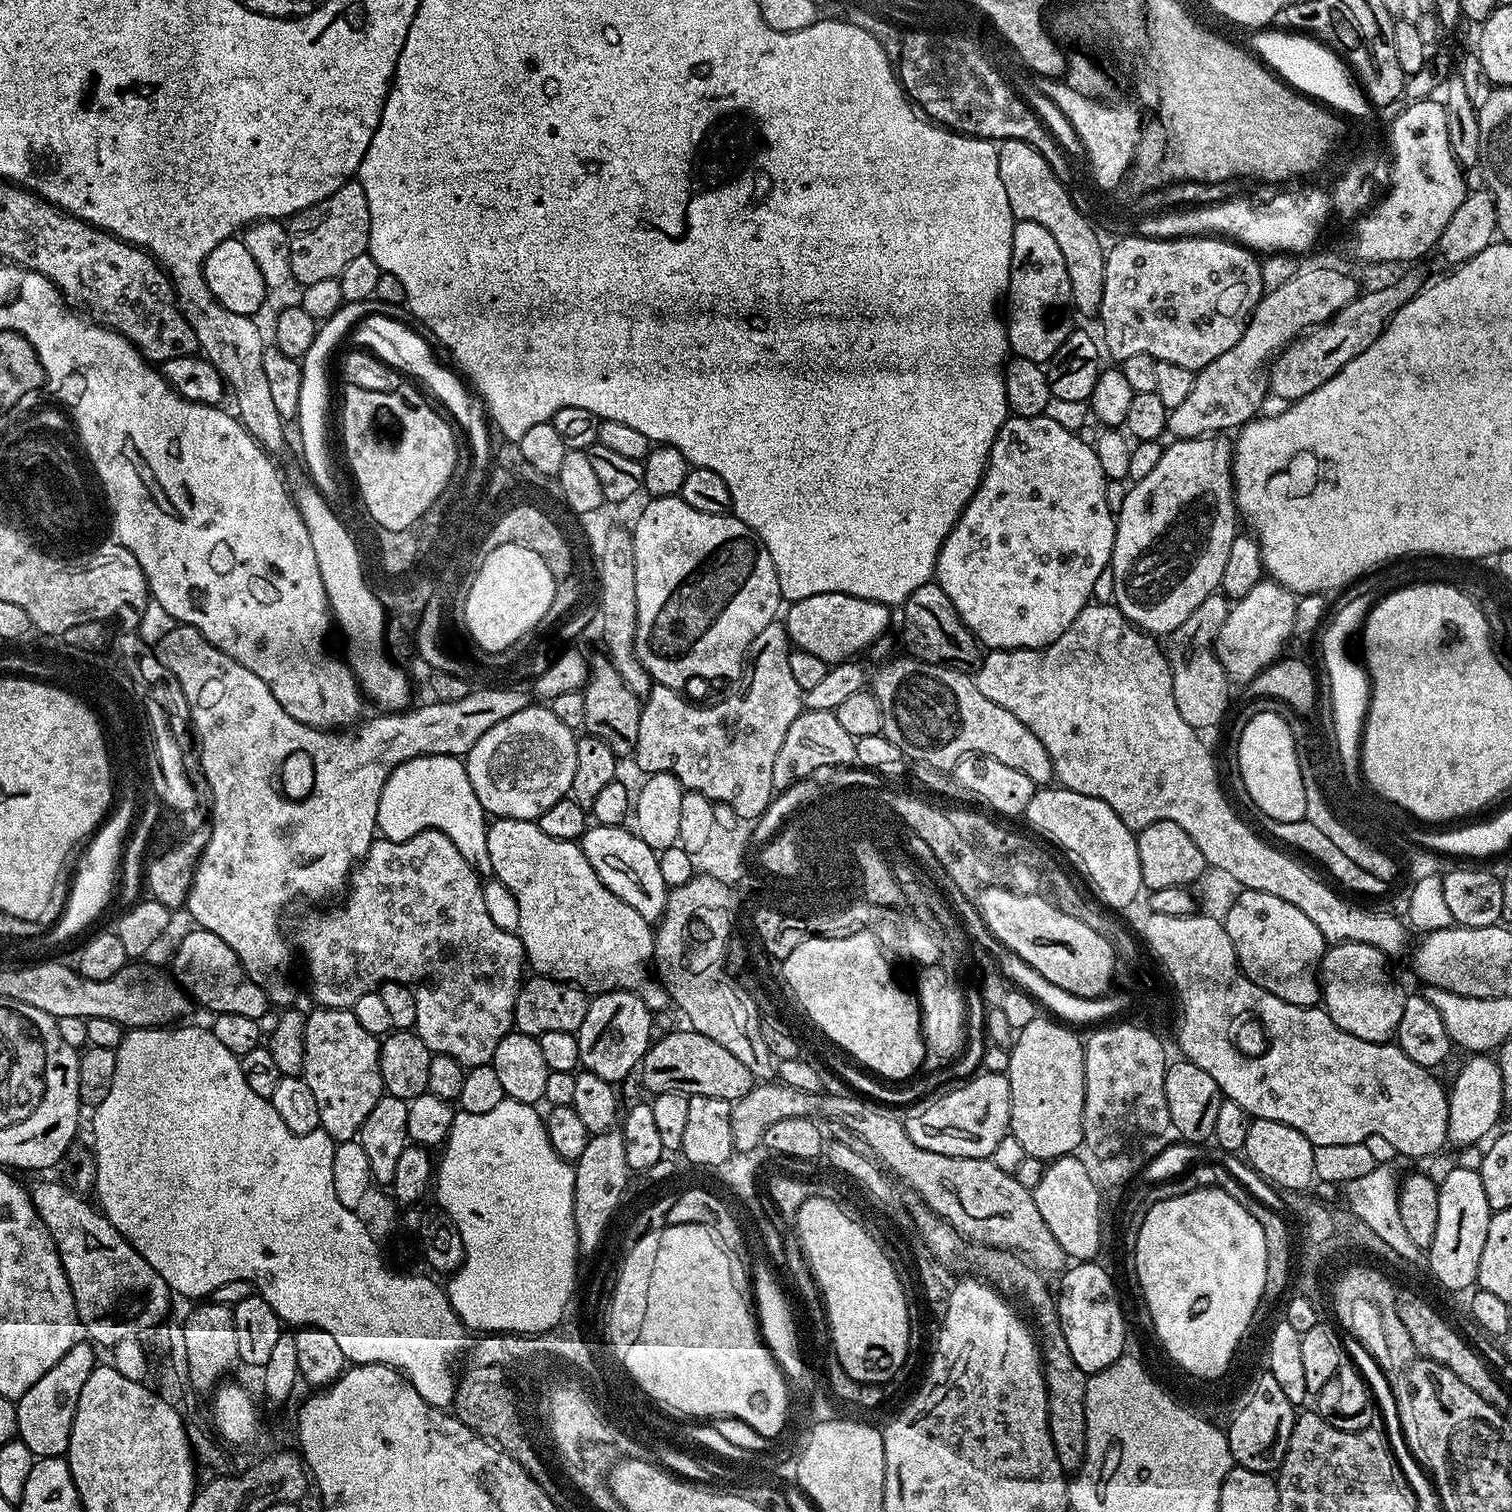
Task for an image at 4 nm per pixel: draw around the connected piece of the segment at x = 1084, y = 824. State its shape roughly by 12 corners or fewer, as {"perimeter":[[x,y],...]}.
{"perimeter":[[1040,786],[1023,819],[1101,905],[1142,892],[1137,833],[1106,802]]}

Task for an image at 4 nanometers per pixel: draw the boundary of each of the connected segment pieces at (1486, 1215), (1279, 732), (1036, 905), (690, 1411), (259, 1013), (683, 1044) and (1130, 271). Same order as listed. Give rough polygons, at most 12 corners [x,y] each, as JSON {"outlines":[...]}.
{"outlines":[[[1475,1167],[1438,1187],[1426,1250],[1446,1291],[1476,1284],[1492,1207]],[[1255,714],[1238,766],[1260,816],[1298,822],[1306,786],[1294,735]],[[998,894],[989,930],[1070,994],[1108,995],[1102,934],[1040,900]],[[668,1224],[624,1367],[680,1418],[772,1428],[785,1378],[729,1254]],[[205,928],[177,939],[171,971],[209,1013],[263,1021],[268,993]],[[706,1034],[653,1039],[649,1093],[738,1101],[754,1078]],[[1121,235],[1102,348],[1199,372],[1266,289],[1229,239]]]}

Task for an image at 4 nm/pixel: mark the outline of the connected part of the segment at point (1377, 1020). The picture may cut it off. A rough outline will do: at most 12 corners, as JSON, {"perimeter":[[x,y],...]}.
{"perimeter":[[1362,942],[1320,961],[1322,1007],[1346,1034],[1387,1044],[1404,996]]}

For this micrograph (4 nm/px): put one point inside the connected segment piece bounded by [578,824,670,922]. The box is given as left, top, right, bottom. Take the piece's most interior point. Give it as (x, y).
(628, 866)

